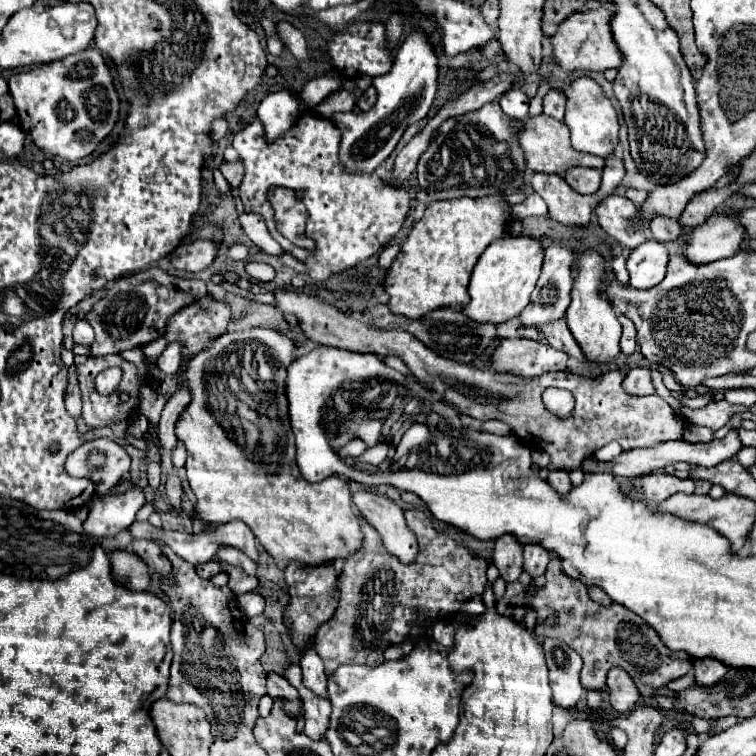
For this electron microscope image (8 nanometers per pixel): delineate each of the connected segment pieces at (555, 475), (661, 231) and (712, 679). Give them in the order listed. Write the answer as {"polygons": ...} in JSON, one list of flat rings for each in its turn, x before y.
{"polygons":[[[552,470,552,472,548,474,548,482,550,482,550,486,554,486,554,490,560,492,560,494,570,492,570,488,572,488,566,470]],[[658,216,656,220,650,222,650,232,654,240,670,242,670,240,680,240,684,236,684,226,674,218]],[[706,658,706,660,696,660,694,662,694,680,700,686,718,684,724,678,726,672,728,672,728,668,722,662,714,660,714,658]]]}

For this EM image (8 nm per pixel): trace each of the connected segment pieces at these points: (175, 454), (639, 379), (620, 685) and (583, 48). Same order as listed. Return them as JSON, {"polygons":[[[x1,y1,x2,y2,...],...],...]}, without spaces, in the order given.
{"polygons":[[[178,440,178,444,172,448,172,464,174,464,174,468,182,468,184,462,186,462,186,448]],[[634,368,634,370,630,370,626,380,624,380,624,388,626,388,628,394,634,394,634,396,654,394,656,392,648,368]],[[612,668,608,672,608,692,610,692,610,706,618,714,632,710,640,698,638,688,622,668]],[[598,8,590,12,576,12,570,18,566,18,558,32,550,38,554,46,556,62,564,70,582,70,582,72,604,72,610,68,618,68,622,64,622,52,618,50,612,30,610,30,610,18,614,16,612,8]]]}

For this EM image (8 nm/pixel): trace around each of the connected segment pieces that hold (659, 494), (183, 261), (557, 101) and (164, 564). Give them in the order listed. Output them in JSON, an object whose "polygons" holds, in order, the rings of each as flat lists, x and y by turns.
{"polygons":[[[662,470,642,476,642,494,652,504,662,502,662,500,670,498,676,492,692,494,694,492,694,482,690,478,688,480,680,480,680,478,670,476,670,474,662,472]],[[198,238,190,244,182,244,172,252,172,266,176,270,186,270,186,272,202,272,208,268,218,256,218,244,212,240]],[[550,90,544,96,544,114,554,120,562,120,564,118,564,104,566,104,564,94,560,90]],[[132,540,132,550,140,554,140,558,148,564,150,570,162,574,168,574,172,570,172,564,162,554,162,548,154,540]]]}

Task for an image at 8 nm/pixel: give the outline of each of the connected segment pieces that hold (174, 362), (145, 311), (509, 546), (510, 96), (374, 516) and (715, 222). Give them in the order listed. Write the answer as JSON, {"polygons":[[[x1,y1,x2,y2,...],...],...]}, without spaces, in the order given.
{"polygons":[[[174,342,174,344,168,344,166,350,160,354,160,358,156,360,156,364,160,366,160,370,164,374,176,374,180,362,184,360,182,354,180,354,180,350,182,350,182,346,178,342]],[[150,268,130,278,116,280,112,288,108,288,104,296,94,304,94,308,86,314,88,324,96,332,96,338,90,346,90,354,92,356,120,354,124,350,132,350,160,338,164,332,162,328,158,328,160,320,170,320,180,308,188,306,190,302,198,302,206,294,208,290,202,280,182,280,158,268]],[[512,536,498,538,492,560,504,582,516,582,522,574,522,544,518,544]],[[508,90,500,100,498,100,500,108,504,110,504,114,516,118,516,120,522,120,528,116,528,96,522,92,522,90]],[[366,490,354,492,352,500,360,516,380,532,384,548,404,564,414,562,418,554,416,536,406,526,402,506,398,506,386,496,378,496]],[[720,210,714,212,702,226,688,232,684,254,696,264,730,258,740,252,744,234,746,230,738,222,738,210]]]}

